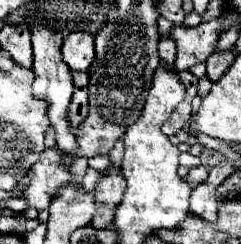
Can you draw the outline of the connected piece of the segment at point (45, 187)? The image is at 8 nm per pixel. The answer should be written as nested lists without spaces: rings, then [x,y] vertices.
[[[49,148],[41,154],[39,162],[33,164],[25,174],[19,176],[17,186],[23,188],[21,200],[37,210],[45,210],[53,192],[69,182],[71,174],[61,166],[61,156],[57,148]]]

